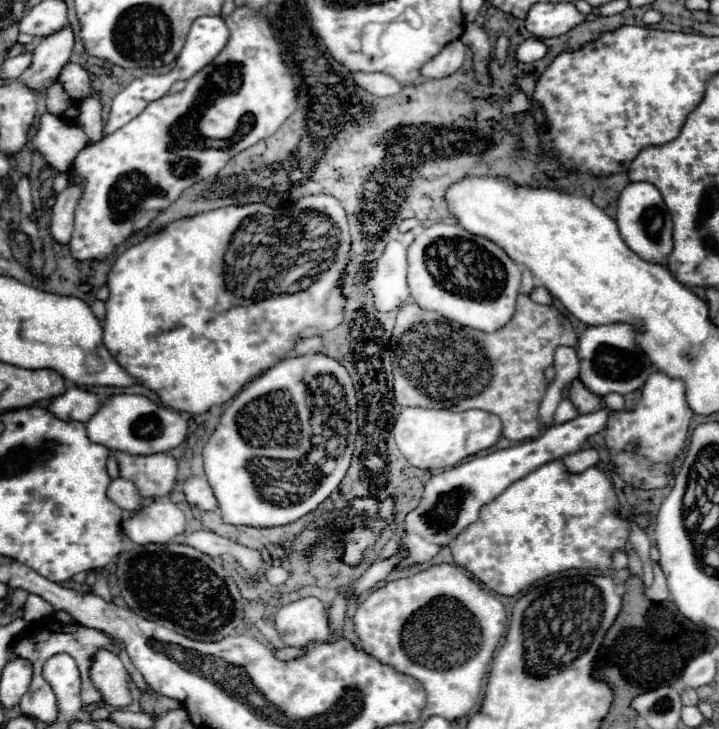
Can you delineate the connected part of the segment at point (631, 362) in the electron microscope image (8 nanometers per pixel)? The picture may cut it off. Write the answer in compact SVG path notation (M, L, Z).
M607 324L607 326L589 326L581 332L577 344L577 356L581 362L579 380L597 396L611 392L629 394L645 384L653 366L645 352L635 342L635 330L629 324Z

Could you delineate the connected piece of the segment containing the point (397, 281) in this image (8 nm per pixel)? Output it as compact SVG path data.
M391 242L381 258L381 288L369 288L375 296L377 310L395 310L399 300L405 294L409 298L407 282L405 282L405 246L399 242Z

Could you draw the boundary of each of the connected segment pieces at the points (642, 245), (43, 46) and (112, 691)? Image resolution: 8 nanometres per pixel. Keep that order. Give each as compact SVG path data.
M631 182L629 186L625 186L617 204L617 226L623 240L629 244L633 252L637 252L637 256L641 256L643 260L667 266L667 256L673 250L673 238L671 238L673 222L661 192L653 184Z
M67 24L59 32L41 38L33 50L33 64L19 78L35 88L43 90L51 78L57 78L59 70L69 62L71 50L75 46L75 30Z
M99 650L93 658L91 680L103 696L103 702L109 706L129 706L131 694L127 688L129 674L123 668L117 654L109 650Z

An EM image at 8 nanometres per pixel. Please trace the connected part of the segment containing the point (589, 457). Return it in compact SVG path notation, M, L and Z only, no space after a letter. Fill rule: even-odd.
M581 450L581 452L575 452L575 454L569 454L569 456L563 456L561 458L561 462L565 464L565 468L567 468L567 472L569 474L581 474L581 472L585 472L587 468L591 468L591 466L595 466L597 464L597 460L599 460L599 456L597 456L597 450Z

